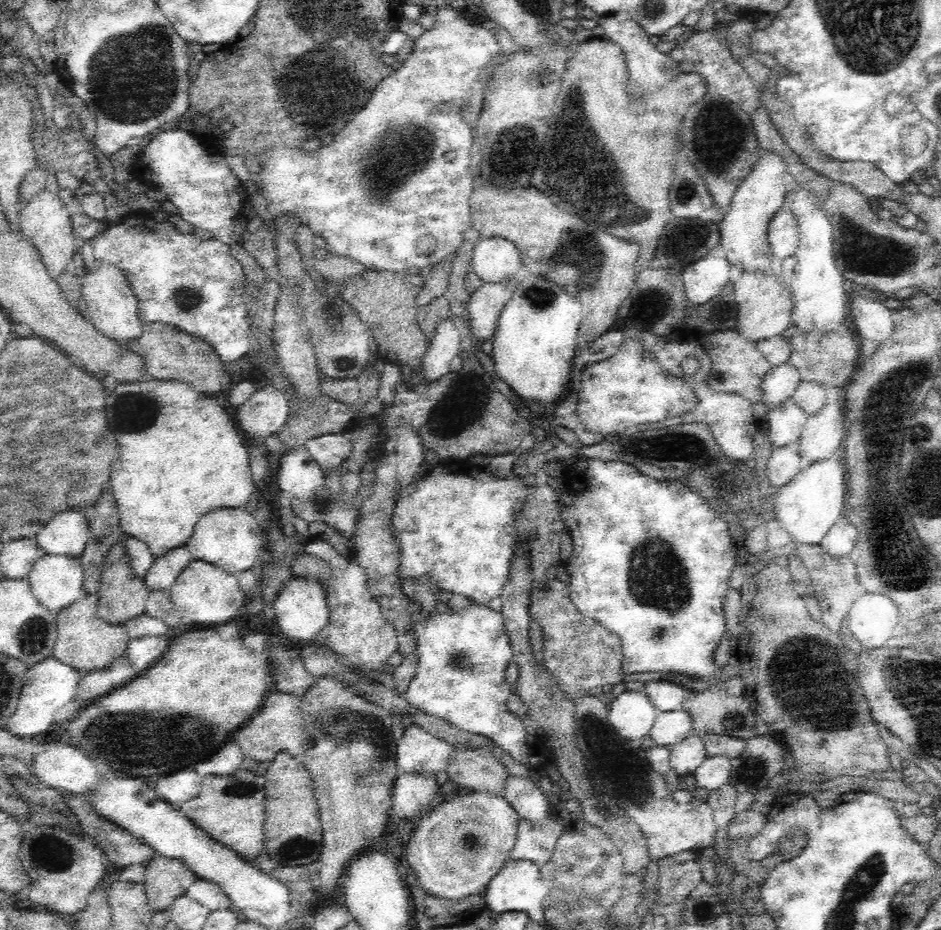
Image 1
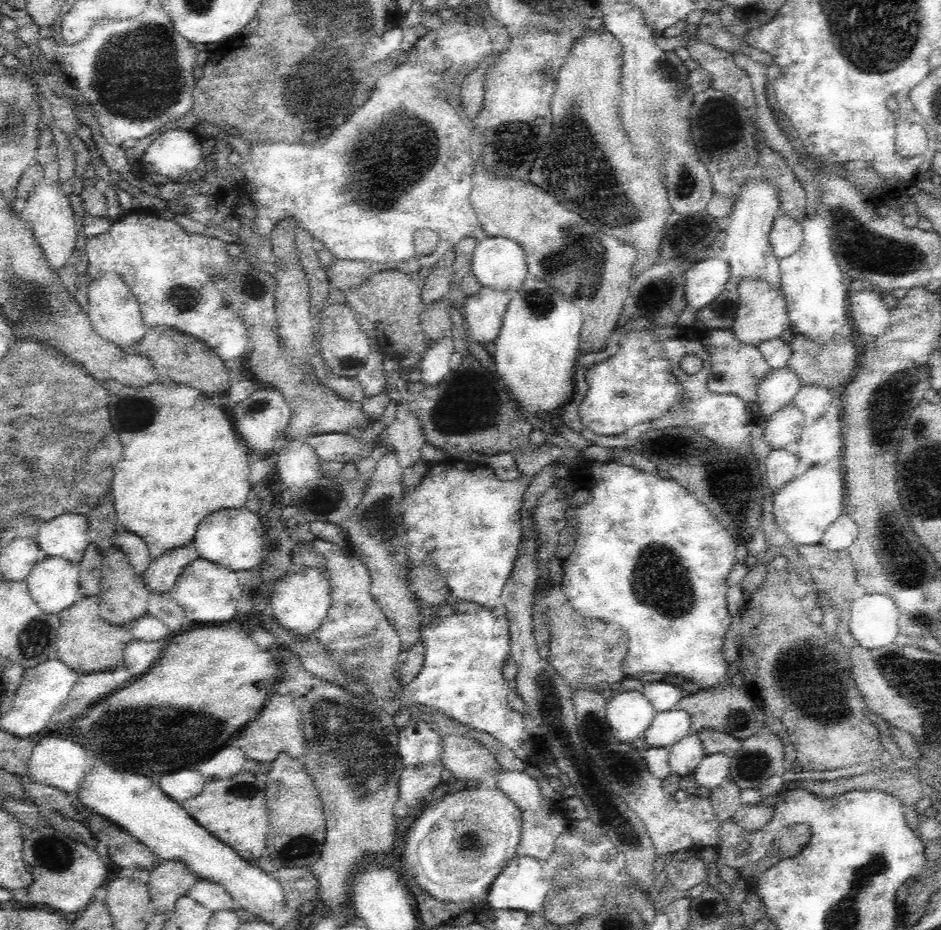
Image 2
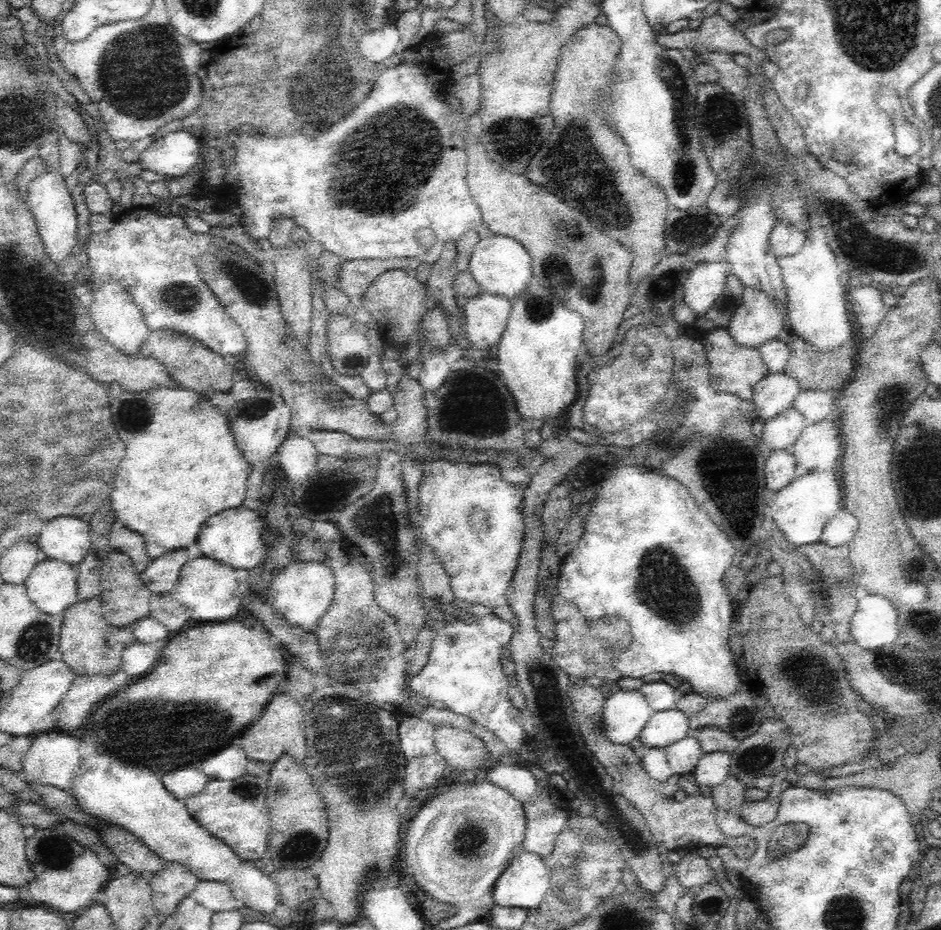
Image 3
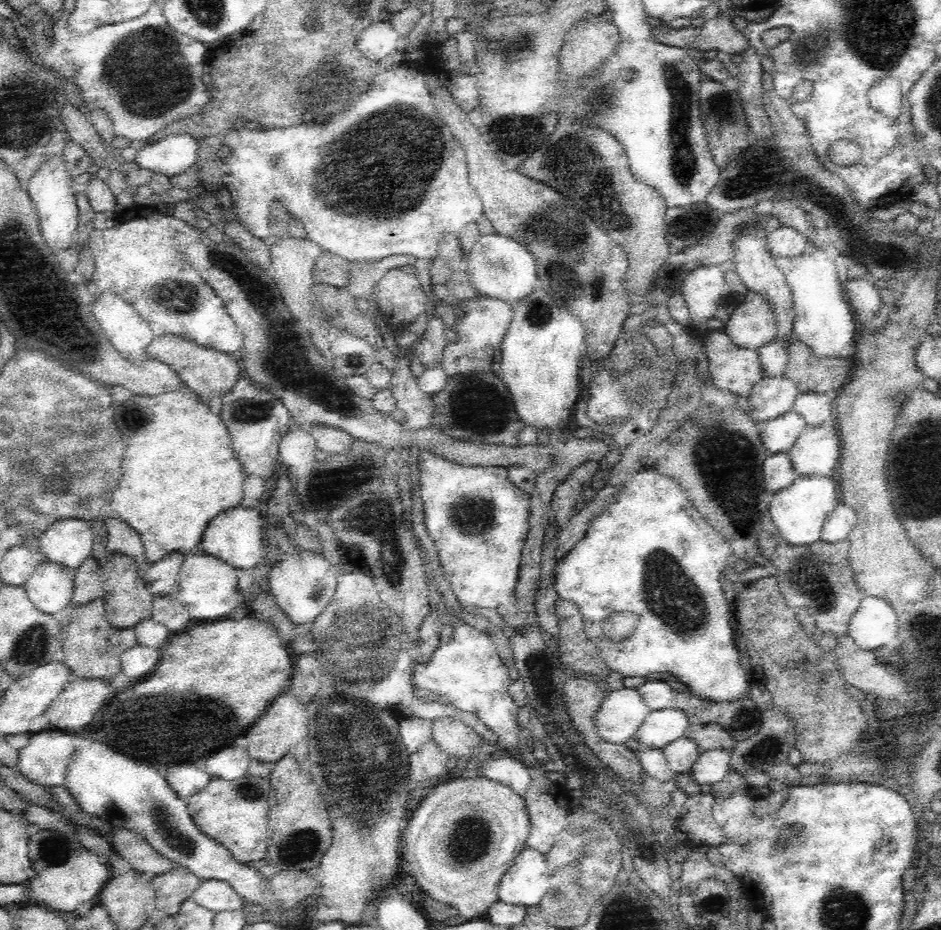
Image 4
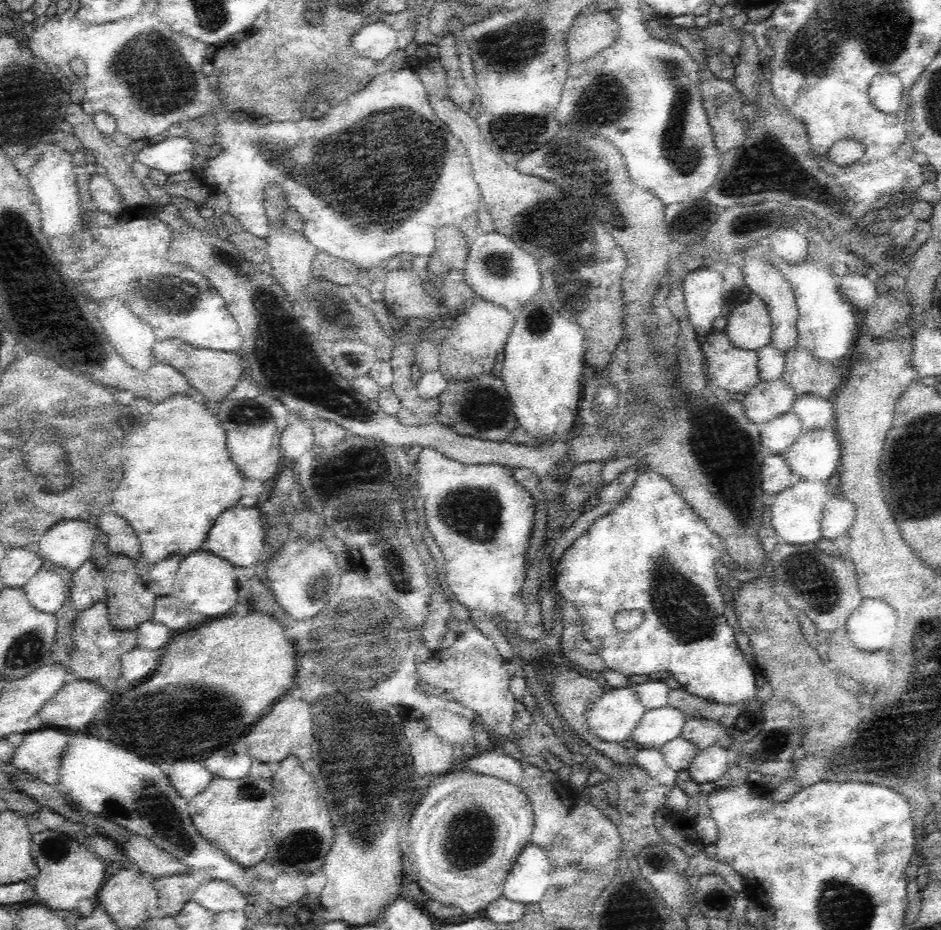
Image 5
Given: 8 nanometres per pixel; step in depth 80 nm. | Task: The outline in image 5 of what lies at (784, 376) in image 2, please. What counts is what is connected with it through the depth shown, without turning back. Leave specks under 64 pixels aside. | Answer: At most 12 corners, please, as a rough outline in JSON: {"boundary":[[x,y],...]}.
{"boundary":[[786,381],[753,386],[742,405],[761,427],[790,411],[796,399]]}

